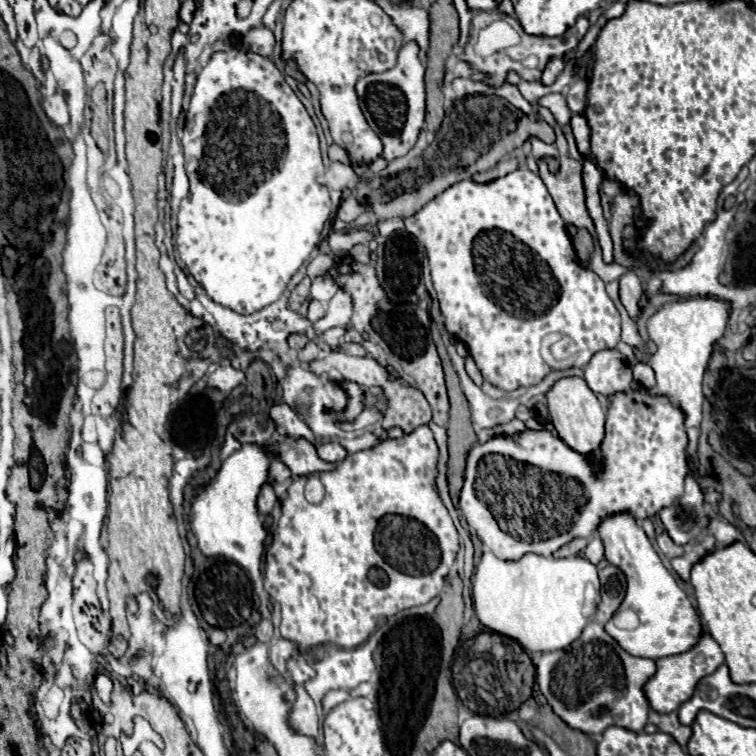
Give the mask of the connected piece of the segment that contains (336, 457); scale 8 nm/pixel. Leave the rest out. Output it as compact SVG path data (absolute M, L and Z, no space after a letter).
M324 443L318 447L318 455L320 455L320 459L334 463L334 461L342 461L348 453L340 443Z

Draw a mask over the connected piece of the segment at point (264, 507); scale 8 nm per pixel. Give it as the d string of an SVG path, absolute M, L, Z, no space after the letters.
M264 483L264 489L260 489L260 497L258 497L256 505L260 509L260 515L268 515L272 511L272 507L276 505L276 493L268 483Z

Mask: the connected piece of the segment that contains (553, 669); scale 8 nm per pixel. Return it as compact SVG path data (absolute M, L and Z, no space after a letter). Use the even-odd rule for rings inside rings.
M590 621L586 625L584 633L572 645L568 645L568 649L542 653L542 657L536 665L536 683L542 691L542 695L546 697L548 705L552 707L552 711L572 729L578 729L586 735L600 735L608 727L618 725L618 727L624 727L624 729L638 733L644 729L646 719L648 719L648 711L650 711L648 699L644 695L644 683L654 675L654 671L656 671L656 663L652 659L634 657L634 655L626 653L604 631L602 625L598 625L596 621Z

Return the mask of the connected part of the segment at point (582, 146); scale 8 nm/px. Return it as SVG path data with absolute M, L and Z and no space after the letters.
M574 115L572 117L572 131L574 131L574 137L576 137L576 145L582 153L588 153L590 151L590 127L586 123L586 119L582 115Z

